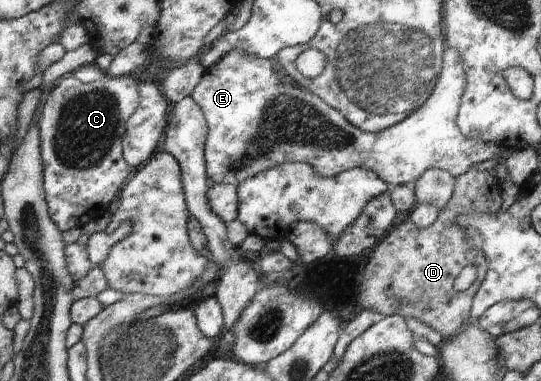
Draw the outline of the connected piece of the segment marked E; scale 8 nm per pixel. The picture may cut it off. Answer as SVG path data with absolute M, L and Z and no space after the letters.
M450 45L445 47L443 53L443 68L440 70L439 78L437 79L437 84L430 94L430 97L422 104L421 108L418 108L414 113L411 113L406 119L394 124L388 129L379 132L367 132L355 125L352 125L337 109L326 105L317 95L310 93L308 90L298 87L297 85L291 86L290 84L281 83L276 76L276 71L272 68L272 60L266 58L259 58L256 56L251 56L250 54L244 54L240 50L234 50L227 53L222 59L218 60L212 67L205 69L204 75L202 75L200 83L196 85L191 93L192 99L199 105L199 108L203 111L205 120L207 121L208 133L205 139L205 166L207 171L207 176L210 178L212 184L230 184L237 186L241 184L242 181L248 179L249 177L254 177L260 172L264 172L267 169L276 167L280 164L292 163L292 162L302 162L311 165L315 172L319 176L324 176L325 178L331 178L337 176L346 170L351 170L352 168L364 168L373 171L384 180L387 184L392 187L395 186L406 186L407 183L415 182L427 169L438 168L441 170L446 170L453 176L461 176L466 173L472 166L484 163L486 160L497 160L503 155L504 152L508 153L506 147L501 147L496 145L496 143L484 143L480 139L471 140L462 135L459 130L458 124L456 123L457 115L459 112L461 97L466 85L466 72L464 69L463 59L460 52Z

